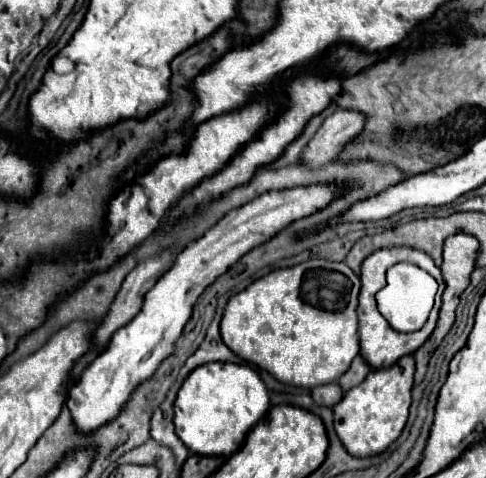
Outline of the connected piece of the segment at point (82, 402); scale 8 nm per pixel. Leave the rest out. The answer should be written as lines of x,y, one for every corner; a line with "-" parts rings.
317,185
297,187
283,191
269,191
239,209
229,211
213,229
201,239
189,243
175,259
173,267
149,289
141,311
111,337
107,349
81,373
77,385
69,391
67,407
71,409
73,421
79,431
93,431
103,423
117,417
127,403
131,391
147,377
151,377
157,365
173,353
173,345
191,317
191,309
197,297
207,285
211,285
221,273
225,273
241,255
253,247
271,239
279,229
295,219
323,209
333,197
337,197
343,185

